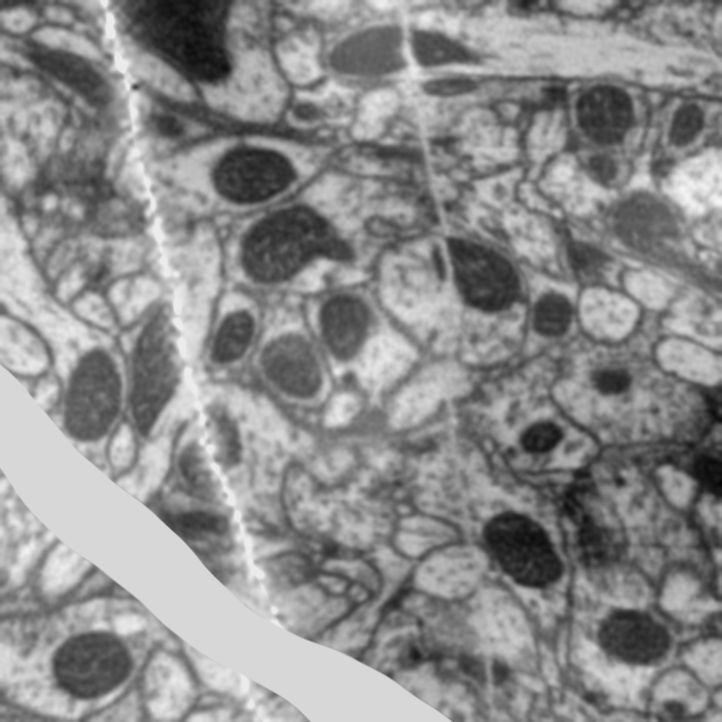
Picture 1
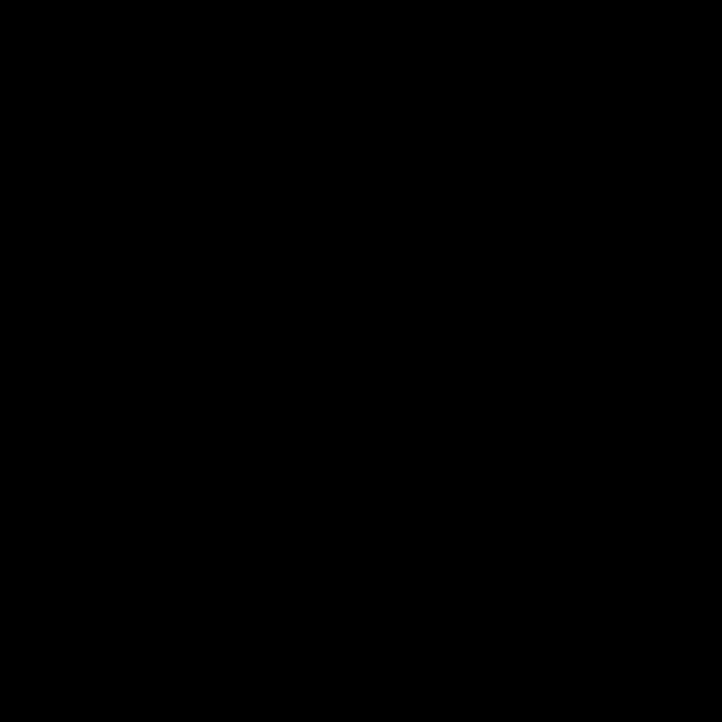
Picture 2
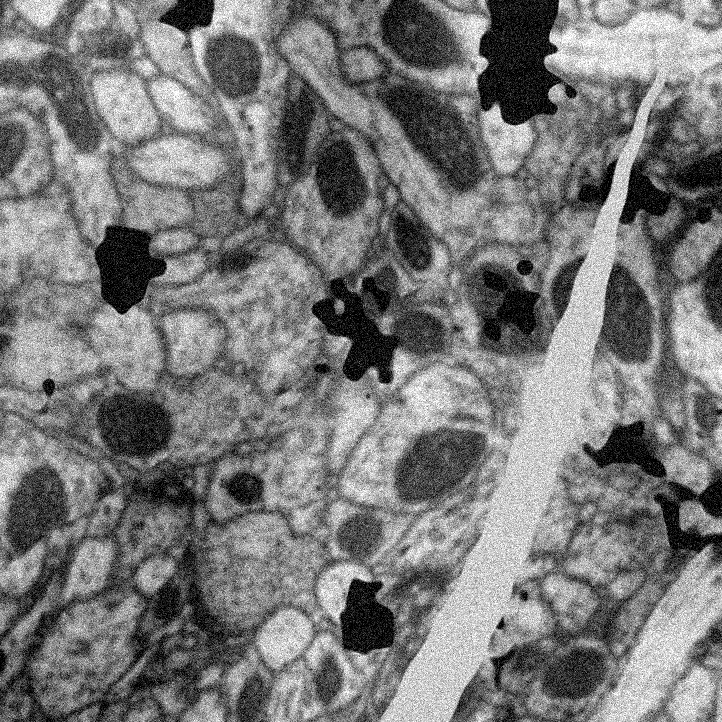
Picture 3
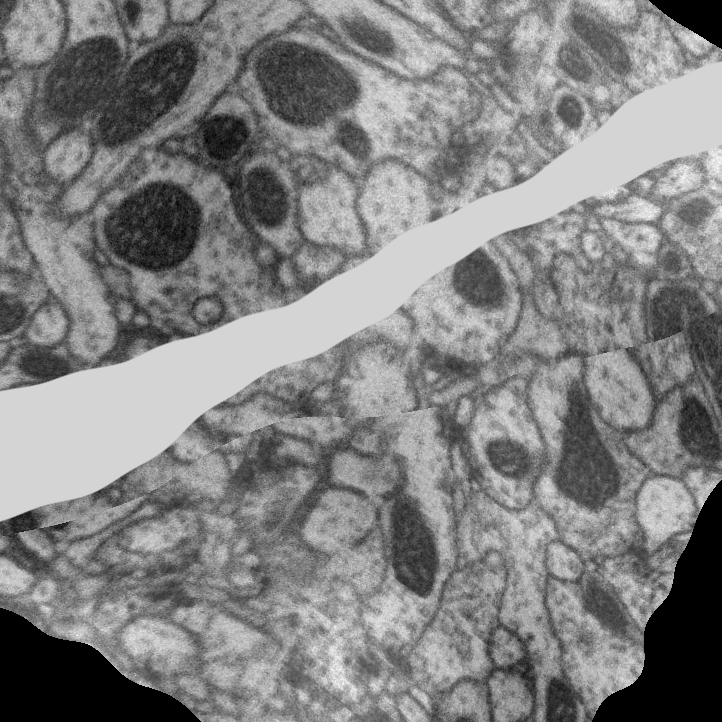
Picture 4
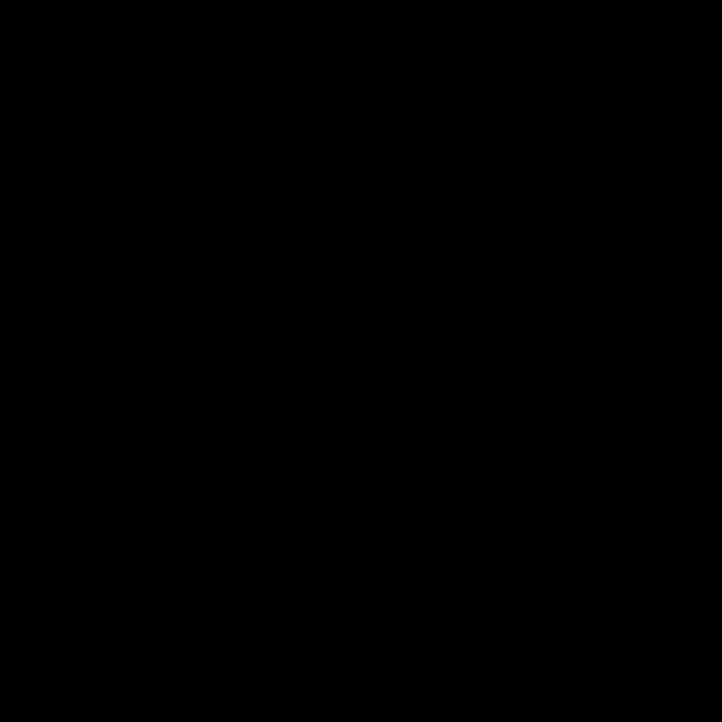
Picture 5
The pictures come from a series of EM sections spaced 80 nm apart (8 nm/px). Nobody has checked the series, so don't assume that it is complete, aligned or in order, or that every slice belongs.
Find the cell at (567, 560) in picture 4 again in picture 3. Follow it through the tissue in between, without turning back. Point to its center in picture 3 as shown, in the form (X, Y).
(152, 577)

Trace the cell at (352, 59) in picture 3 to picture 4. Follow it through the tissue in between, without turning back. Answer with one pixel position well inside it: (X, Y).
(65, 157)

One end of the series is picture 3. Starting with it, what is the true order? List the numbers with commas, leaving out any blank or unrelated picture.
3, 1, 4

